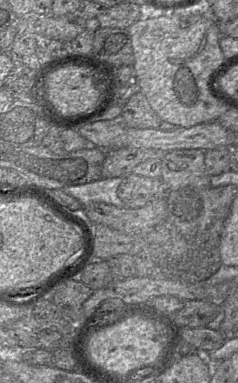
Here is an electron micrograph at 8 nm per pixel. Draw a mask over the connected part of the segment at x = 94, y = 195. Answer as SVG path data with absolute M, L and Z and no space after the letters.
M113 177L107 179L99 179L89 183L66 186L61 188L64 193L71 195L79 203L89 205L91 203L105 203L113 205L117 208L123 208L124 203L117 195L117 188L123 177Z

